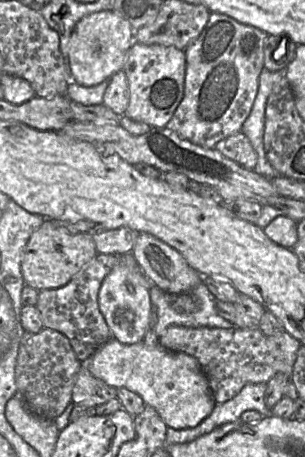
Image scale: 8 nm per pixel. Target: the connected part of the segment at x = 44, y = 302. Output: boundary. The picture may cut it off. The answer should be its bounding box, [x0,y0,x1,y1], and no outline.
[36,253,119,361]

